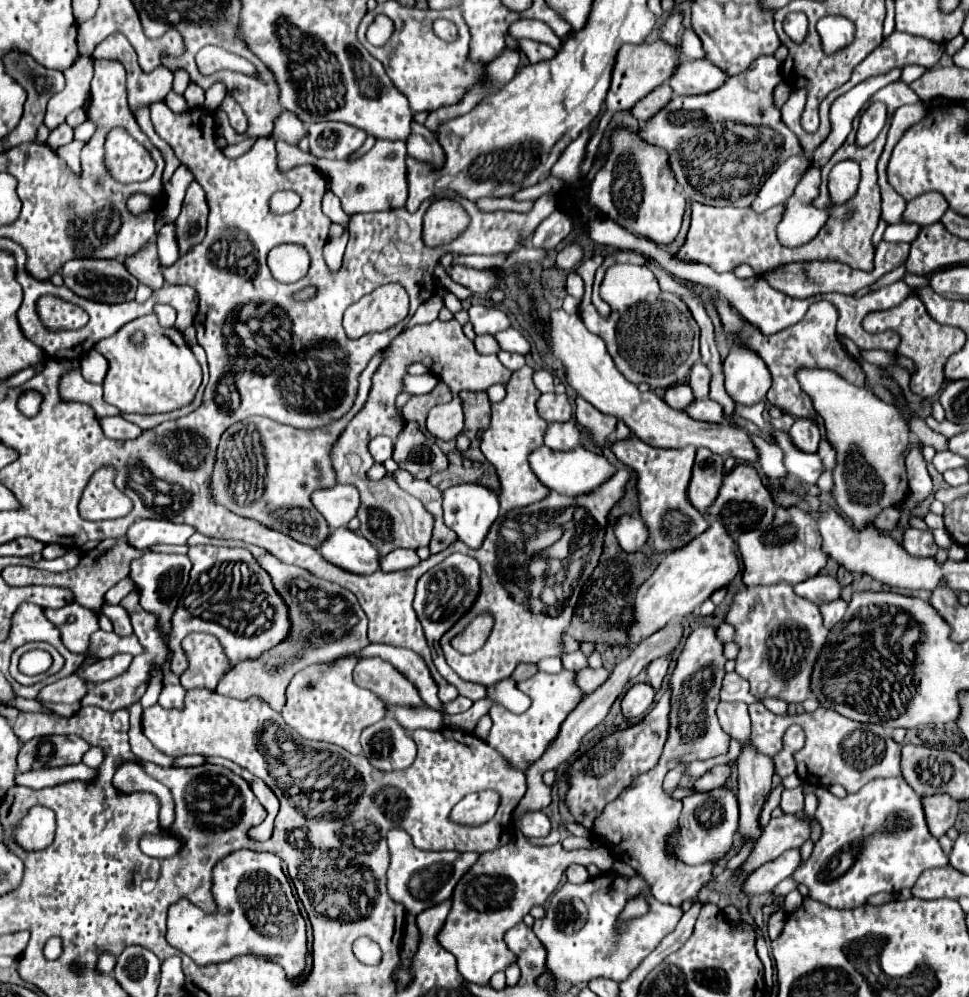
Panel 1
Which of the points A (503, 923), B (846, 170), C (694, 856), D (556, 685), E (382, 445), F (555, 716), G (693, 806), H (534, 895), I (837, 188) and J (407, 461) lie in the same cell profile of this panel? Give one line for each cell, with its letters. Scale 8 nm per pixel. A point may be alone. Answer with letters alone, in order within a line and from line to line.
A H
B I
C G
D F
E
J

